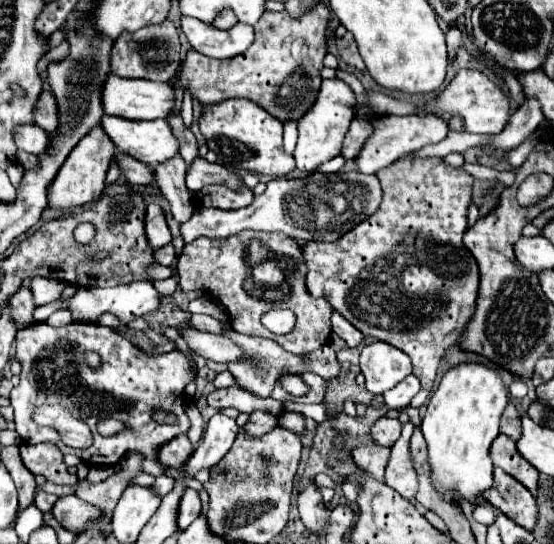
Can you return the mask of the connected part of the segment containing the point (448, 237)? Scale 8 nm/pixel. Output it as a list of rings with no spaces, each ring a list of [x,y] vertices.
[[[414,154],[402,156],[376,176],[382,184],[384,198],[368,220],[346,232],[338,242],[306,242],[302,246],[308,268],[306,290],[310,290],[314,298],[326,298],[332,308],[350,320],[364,336],[388,342],[410,356],[414,376],[422,384],[422,390],[412,398],[410,406],[420,408],[432,392],[444,352],[462,338],[478,300],[478,264],[462,242],[468,226],[466,214],[474,178],[462,168],[446,166],[442,158],[418,158]]]

